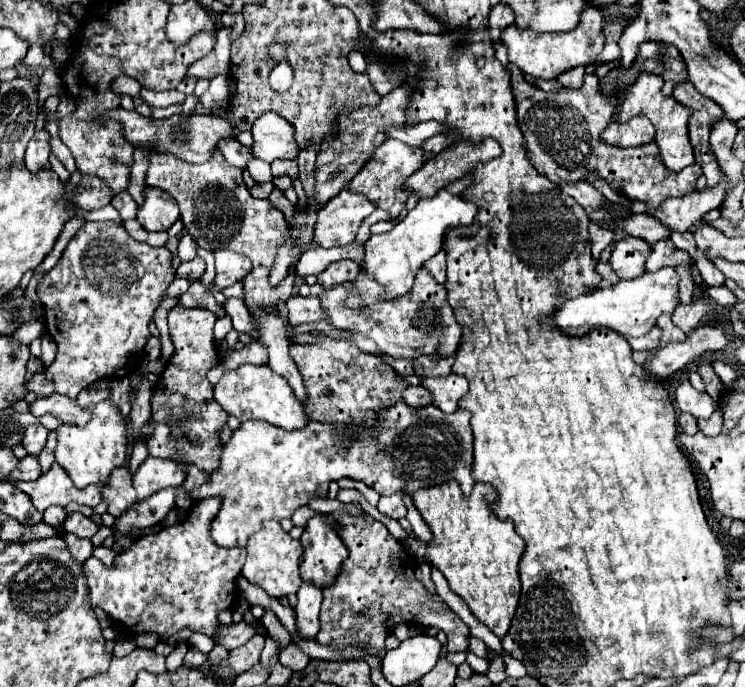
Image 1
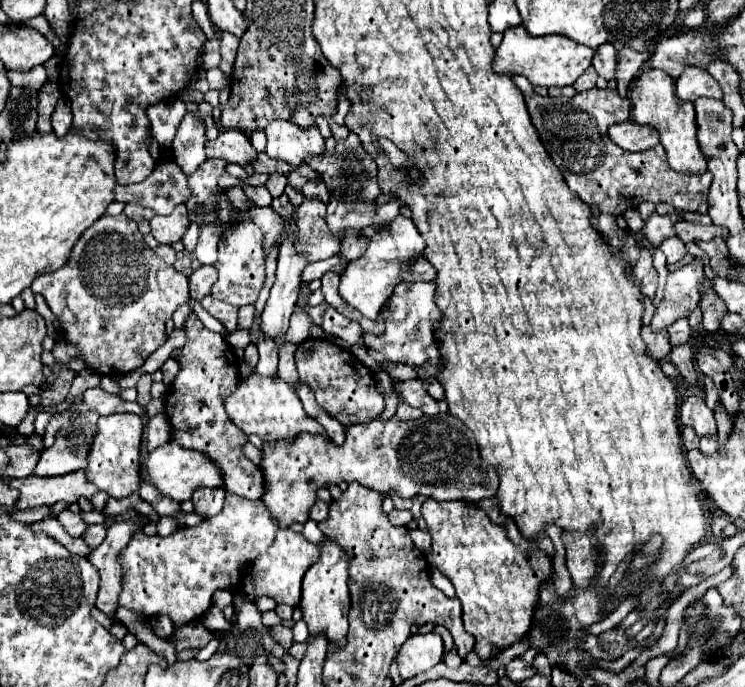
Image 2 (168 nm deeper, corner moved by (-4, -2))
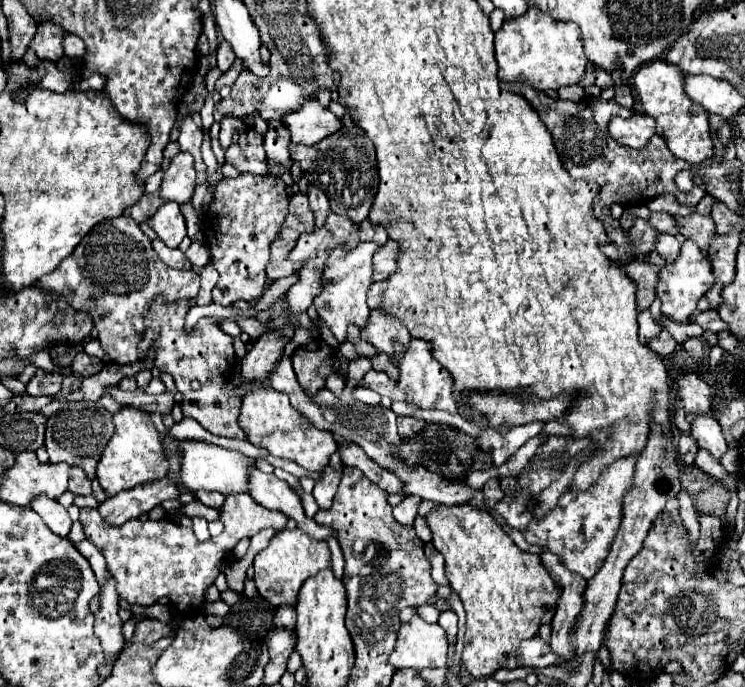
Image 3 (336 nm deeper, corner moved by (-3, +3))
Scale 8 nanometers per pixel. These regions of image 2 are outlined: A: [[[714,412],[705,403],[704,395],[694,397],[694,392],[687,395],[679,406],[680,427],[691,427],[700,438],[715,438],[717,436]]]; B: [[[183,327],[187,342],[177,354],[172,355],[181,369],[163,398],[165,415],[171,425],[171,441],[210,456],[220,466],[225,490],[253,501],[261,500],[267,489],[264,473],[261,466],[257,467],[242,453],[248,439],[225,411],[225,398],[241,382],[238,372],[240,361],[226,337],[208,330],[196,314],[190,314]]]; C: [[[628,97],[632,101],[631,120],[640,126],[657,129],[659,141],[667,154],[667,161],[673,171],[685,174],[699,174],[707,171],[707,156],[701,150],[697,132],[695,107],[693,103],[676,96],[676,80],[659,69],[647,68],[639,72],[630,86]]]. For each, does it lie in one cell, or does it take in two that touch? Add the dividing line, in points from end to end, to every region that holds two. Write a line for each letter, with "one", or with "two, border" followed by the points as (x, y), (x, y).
A: one
B: one
C: one

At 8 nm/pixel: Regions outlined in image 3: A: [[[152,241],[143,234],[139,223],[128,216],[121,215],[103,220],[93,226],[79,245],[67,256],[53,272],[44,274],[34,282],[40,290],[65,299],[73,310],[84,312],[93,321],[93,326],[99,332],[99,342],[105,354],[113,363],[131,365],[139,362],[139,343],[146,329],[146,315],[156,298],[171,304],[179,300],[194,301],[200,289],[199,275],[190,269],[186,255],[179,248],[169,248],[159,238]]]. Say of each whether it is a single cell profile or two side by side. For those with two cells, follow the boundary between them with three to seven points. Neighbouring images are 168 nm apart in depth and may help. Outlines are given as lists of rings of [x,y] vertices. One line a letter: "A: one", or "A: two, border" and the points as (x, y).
A: two, border (153, 246), (154, 252), (169, 266), (178, 269), (189, 269)

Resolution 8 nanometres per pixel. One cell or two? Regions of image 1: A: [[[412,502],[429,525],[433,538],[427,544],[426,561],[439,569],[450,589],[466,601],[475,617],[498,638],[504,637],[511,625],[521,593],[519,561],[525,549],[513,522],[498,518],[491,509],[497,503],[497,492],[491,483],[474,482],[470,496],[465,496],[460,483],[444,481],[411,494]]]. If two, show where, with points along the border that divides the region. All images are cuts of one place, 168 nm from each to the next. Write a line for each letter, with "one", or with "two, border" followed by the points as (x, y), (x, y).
A: one

